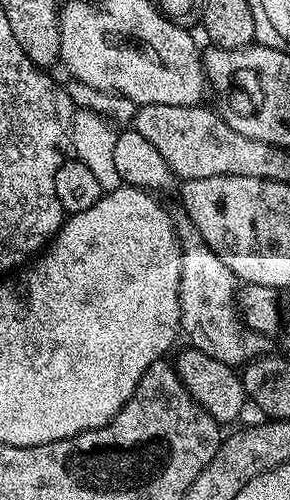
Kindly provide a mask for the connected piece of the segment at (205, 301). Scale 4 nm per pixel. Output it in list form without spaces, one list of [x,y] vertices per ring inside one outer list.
[[[183,221],[177,227],[181,244],[181,317],[179,325],[182,334],[187,335],[186,342],[196,347],[201,353],[209,353],[217,361],[238,368],[244,363],[259,358],[268,350],[266,334],[248,329],[239,313],[237,292],[241,281],[209,249],[209,245],[201,237],[201,233],[190,221]]]

